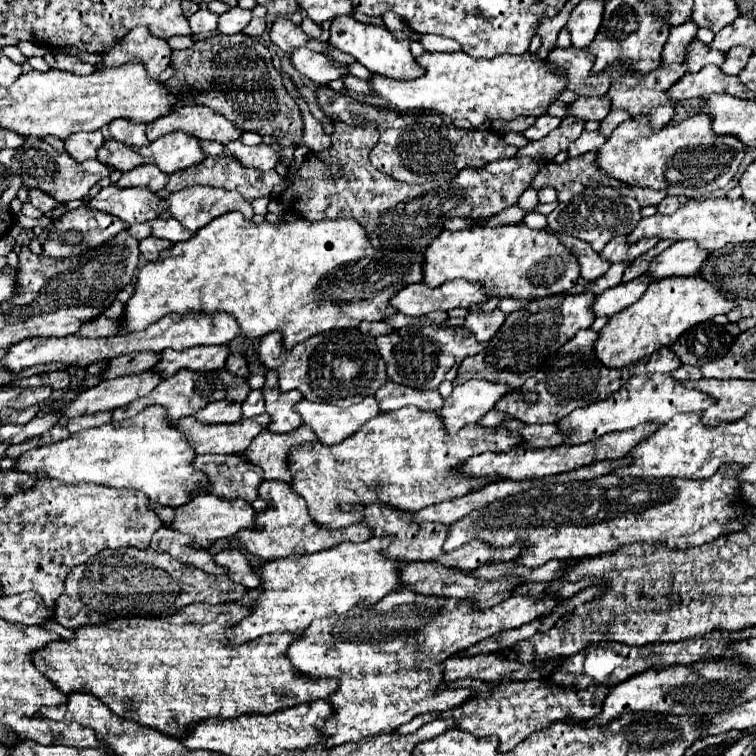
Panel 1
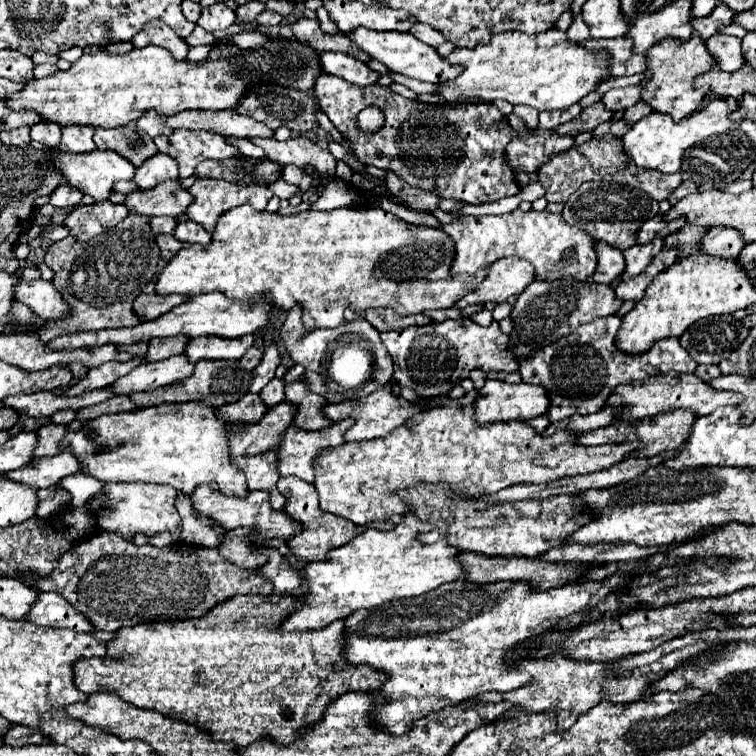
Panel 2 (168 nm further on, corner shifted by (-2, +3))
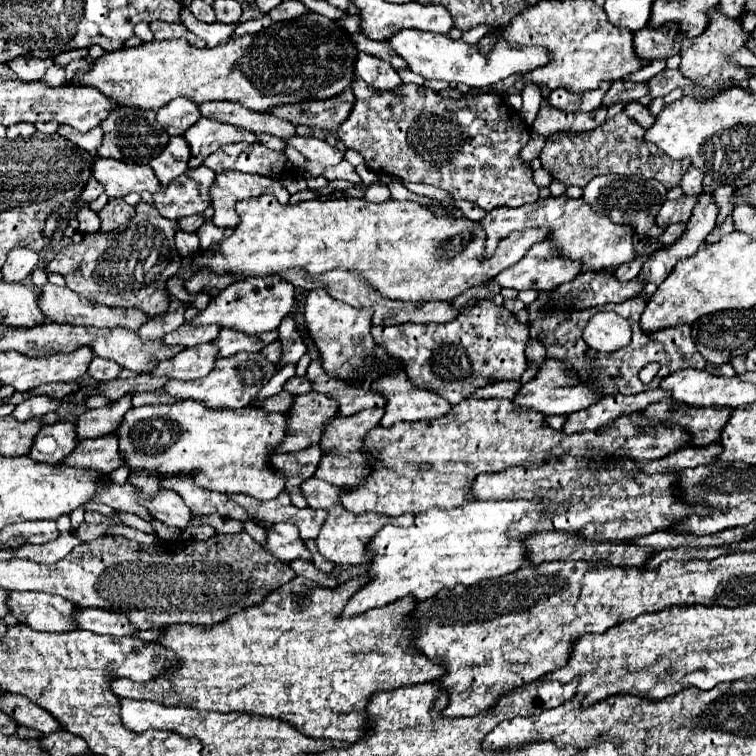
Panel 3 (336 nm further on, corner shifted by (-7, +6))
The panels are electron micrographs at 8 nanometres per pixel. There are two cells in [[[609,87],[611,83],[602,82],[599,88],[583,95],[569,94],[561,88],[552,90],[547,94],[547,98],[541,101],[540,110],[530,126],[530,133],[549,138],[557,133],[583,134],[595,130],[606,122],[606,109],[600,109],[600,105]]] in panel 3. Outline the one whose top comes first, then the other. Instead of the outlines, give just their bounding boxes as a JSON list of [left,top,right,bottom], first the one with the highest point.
[[547,82,611,114],[530,99,606,138]]

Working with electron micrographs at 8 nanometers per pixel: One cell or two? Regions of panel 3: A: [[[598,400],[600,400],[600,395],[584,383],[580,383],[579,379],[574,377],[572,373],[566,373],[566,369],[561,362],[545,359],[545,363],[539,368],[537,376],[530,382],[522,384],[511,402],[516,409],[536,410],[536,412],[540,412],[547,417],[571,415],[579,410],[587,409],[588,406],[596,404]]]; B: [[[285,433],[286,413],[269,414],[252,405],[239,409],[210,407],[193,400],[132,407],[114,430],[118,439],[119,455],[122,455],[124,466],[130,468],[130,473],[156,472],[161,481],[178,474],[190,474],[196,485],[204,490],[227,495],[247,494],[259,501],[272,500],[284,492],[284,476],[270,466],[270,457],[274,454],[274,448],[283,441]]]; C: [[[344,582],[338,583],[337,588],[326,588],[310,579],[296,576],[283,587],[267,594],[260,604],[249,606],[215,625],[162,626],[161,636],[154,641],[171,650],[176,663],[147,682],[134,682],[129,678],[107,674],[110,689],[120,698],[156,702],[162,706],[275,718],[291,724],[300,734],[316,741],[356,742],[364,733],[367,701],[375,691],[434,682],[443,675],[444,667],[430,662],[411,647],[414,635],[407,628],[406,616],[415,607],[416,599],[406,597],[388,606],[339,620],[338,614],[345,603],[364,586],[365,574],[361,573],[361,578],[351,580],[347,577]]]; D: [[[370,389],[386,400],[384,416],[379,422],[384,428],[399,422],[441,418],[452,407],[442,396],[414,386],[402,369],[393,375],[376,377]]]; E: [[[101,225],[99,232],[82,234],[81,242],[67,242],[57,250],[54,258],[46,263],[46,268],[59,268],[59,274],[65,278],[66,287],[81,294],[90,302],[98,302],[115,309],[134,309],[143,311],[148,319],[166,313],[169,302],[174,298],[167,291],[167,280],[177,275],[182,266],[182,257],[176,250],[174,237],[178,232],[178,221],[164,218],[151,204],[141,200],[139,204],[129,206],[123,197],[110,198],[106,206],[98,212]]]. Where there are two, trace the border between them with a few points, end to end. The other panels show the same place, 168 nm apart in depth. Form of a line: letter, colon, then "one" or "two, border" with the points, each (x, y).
A: one
B: one
C: one
D: one
E: two, border (135, 207), (134, 214), (127, 221), (110, 231), (99, 232)

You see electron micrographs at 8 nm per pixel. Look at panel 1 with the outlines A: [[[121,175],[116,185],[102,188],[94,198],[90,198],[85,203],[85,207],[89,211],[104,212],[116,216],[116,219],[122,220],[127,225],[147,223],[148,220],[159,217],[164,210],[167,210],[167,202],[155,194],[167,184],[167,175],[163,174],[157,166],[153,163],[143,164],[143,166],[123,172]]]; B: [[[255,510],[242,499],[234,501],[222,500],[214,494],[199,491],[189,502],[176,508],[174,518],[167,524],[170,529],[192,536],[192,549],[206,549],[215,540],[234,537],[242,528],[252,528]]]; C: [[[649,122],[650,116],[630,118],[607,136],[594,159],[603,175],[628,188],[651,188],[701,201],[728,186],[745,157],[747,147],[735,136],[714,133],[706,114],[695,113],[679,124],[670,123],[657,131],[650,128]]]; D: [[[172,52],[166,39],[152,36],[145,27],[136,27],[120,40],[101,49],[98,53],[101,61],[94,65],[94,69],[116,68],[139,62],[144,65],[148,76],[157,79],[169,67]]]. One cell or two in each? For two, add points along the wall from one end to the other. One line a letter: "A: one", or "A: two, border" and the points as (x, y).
A: two, border (115, 185), (118, 187), (145, 187), (154, 193)
B: one
C: one
D: one

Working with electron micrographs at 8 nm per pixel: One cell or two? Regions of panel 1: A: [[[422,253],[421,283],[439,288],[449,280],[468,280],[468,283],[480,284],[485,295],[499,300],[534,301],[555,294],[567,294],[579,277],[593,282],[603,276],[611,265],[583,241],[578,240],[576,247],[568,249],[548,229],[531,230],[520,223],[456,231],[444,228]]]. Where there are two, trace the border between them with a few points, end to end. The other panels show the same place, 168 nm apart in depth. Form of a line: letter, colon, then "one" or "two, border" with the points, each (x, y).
A: two, border (569, 249), (577, 261), (580, 276)

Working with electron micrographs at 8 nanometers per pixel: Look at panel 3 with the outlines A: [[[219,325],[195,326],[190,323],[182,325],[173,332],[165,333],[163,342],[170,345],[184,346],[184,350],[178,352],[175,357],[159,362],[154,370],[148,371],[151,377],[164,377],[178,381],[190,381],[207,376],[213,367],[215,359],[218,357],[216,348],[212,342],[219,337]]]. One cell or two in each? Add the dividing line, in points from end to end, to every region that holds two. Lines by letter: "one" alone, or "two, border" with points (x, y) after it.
A: two, border (211, 343), (204, 342), (184, 347)

